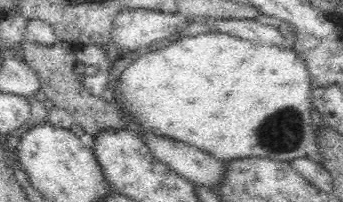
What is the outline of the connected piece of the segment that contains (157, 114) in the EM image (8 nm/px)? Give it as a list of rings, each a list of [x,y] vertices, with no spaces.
[[[203,32],[197,37],[185,37],[177,40],[179,43],[171,43],[163,49],[157,51],[143,51],[141,57],[131,63],[127,69],[121,74],[119,81],[119,98],[122,105],[126,107],[128,115],[132,115],[132,119],[136,121],[146,131],[154,131],[158,135],[166,135],[177,141],[186,143],[196,147],[197,149],[206,151],[212,157],[221,160],[223,163],[233,159],[242,158],[270,158],[277,162],[289,162],[293,159],[308,157],[313,154],[314,144],[316,141],[316,128],[312,122],[313,114],[313,92],[311,92],[311,80],[309,70],[305,61],[299,58],[299,55],[292,47],[277,47],[258,44],[251,40],[243,40],[232,37],[225,33]]]

